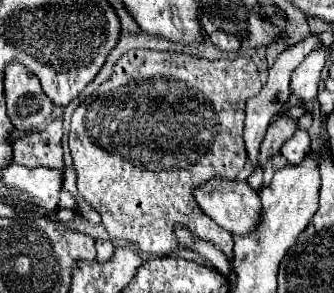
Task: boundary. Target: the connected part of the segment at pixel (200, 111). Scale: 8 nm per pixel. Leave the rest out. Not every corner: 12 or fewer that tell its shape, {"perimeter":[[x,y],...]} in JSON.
{"perimeter":[[130,49],[78,105],[78,193],[164,255],[232,235],[192,189],[246,165],[246,57]]}

